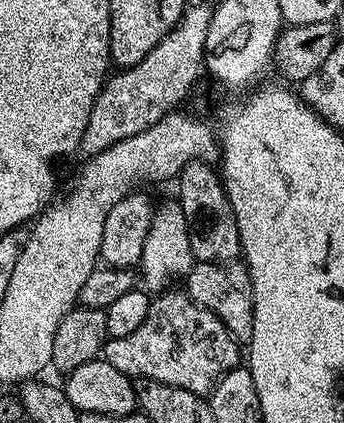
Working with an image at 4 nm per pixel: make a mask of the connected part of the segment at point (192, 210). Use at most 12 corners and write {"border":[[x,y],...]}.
{"border":[[187,162],[176,202],[195,260],[242,255],[221,174]]}

